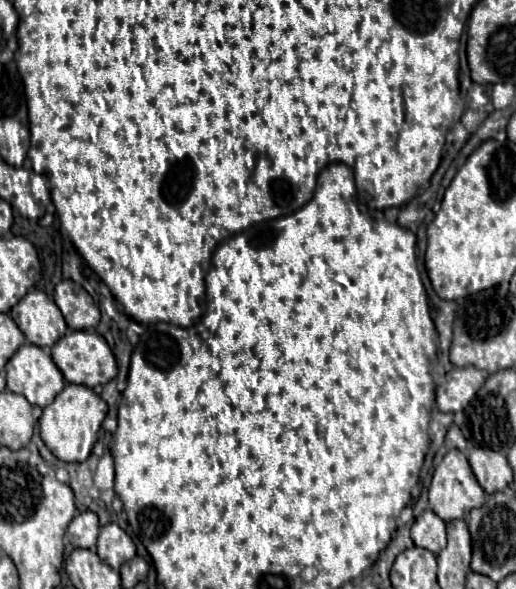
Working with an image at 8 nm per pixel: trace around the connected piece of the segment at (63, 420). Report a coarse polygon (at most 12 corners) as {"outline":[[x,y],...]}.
{"outline":[[65,385],[39,419],[61,461],[85,461],[107,403],[85,385]]}

